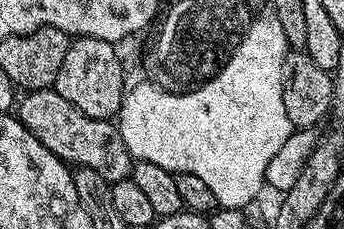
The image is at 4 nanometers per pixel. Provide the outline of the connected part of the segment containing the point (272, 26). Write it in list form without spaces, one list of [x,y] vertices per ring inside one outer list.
[[[265,17],[254,25],[226,73],[195,96],[168,97],[165,89],[147,79],[132,89],[130,86],[123,94],[117,114],[117,128],[125,147],[135,161],[157,163],[157,167],[165,167],[165,171],[173,175],[197,175],[213,191],[218,208],[246,210],[246,205],[262,189],[264,191],[269,161],[284,146],[293,130],[283,94],[283,64],[287,55],[279,25],[276,20]]]

